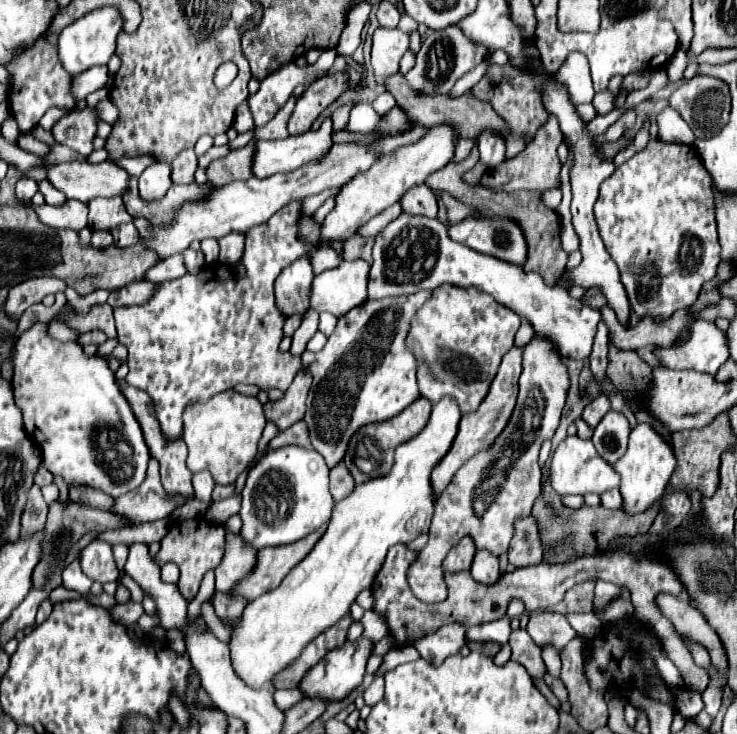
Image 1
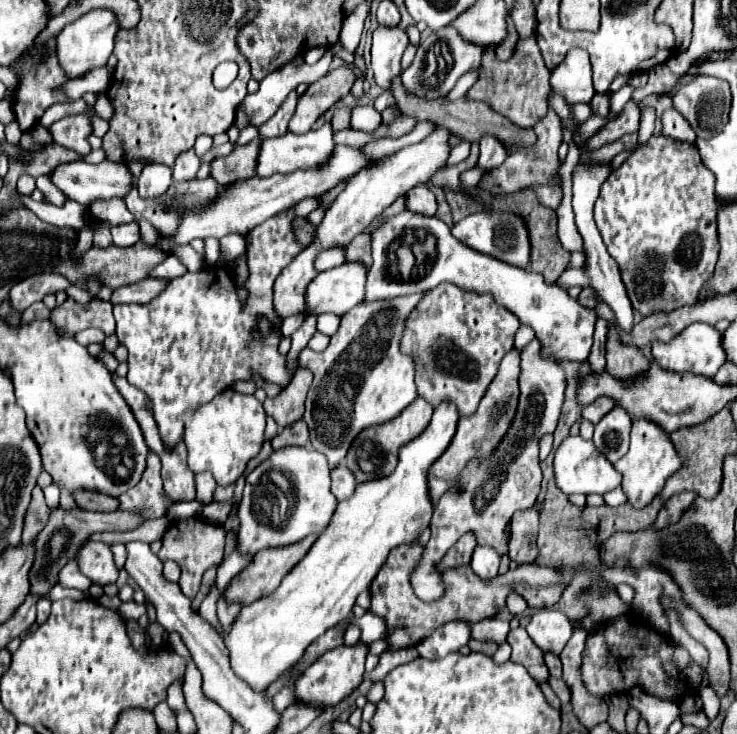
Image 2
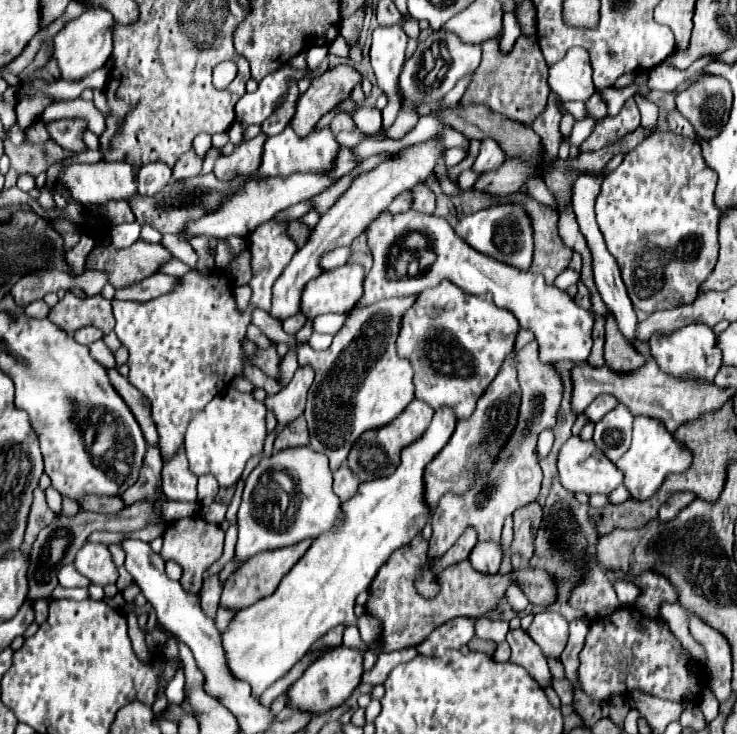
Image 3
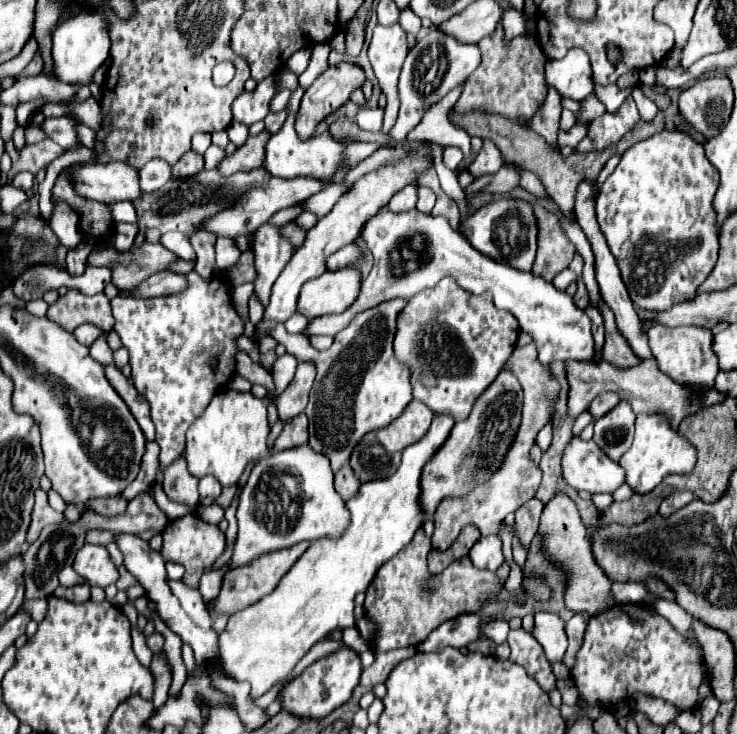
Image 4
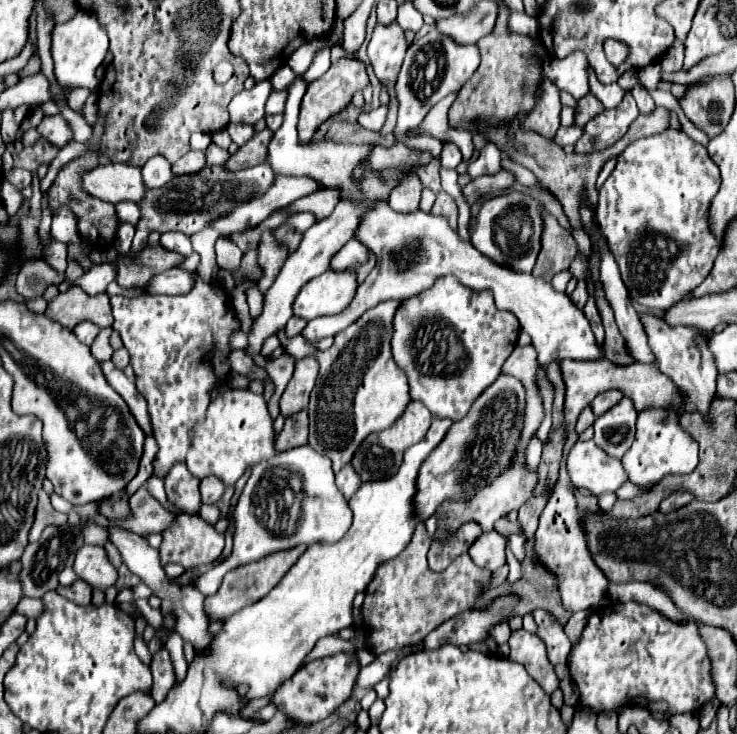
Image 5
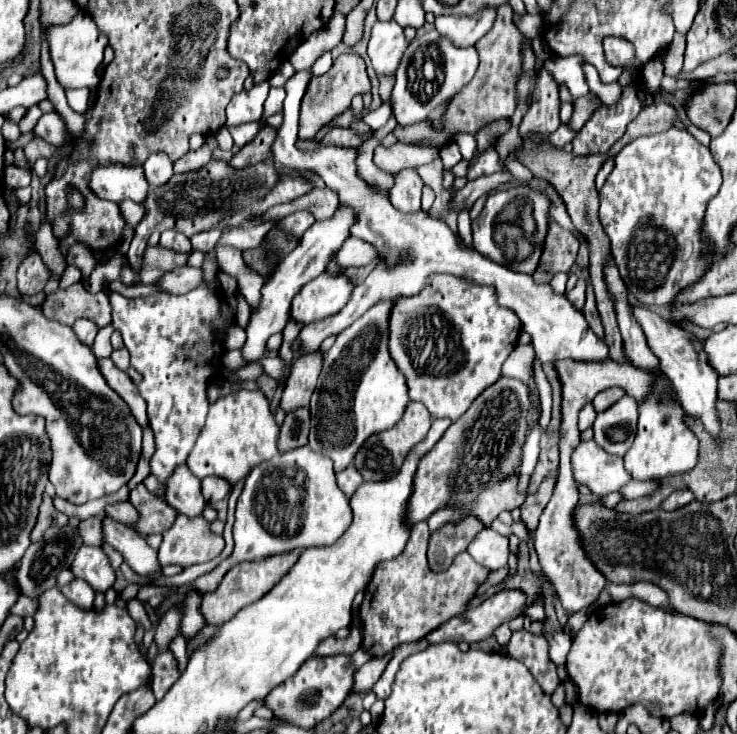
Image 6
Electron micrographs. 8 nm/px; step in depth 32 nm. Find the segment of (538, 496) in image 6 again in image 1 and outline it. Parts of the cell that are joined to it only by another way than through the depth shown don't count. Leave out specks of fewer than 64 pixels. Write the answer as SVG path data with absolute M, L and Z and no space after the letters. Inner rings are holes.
M528 514L514 522L514 536L510 542L508 558L514 566L532 566L542 560L542 548L538 542L538 526L536 516Z

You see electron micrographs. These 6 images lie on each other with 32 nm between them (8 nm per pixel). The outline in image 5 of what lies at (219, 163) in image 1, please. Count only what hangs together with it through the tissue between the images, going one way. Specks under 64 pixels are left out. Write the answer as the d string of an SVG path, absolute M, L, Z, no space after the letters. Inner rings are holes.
M264 128L262 132L258 132L236 154L232 154L232 158L226 162L226 168L228 170L244 170L244 168L262 164L268 158L268 144L270 144L272 136L274 136L274 132L270 128Z

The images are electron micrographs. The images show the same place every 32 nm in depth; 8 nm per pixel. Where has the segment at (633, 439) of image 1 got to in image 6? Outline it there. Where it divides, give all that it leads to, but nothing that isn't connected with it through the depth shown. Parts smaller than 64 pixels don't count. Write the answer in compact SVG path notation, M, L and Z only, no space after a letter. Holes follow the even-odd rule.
M666 388L662 394L650 394L640 402L638 432L632 448L624 456L624 466L636 480L664 478L668 474L686 472L696 466L698 438L686 424L686 412L674 390Z

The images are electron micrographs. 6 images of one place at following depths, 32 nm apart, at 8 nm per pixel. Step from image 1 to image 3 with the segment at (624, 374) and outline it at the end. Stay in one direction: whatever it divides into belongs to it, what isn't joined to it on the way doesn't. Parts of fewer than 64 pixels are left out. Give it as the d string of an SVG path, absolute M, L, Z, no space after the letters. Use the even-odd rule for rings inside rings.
M612 312L606 316L606 346L604 346L604 360L610 364L610 368L618 372L630 372L640 368L646 358L640 356L634 348L630 348L628 340L620 334L616 328L616 320L612 318Z

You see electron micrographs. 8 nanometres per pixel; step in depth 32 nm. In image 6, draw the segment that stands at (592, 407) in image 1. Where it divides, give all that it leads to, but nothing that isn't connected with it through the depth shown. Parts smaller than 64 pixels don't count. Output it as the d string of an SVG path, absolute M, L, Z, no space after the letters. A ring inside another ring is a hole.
M608 388L608 390L602 390L602 392L598 392L598 394L596 394L596 398L592 400L592 402L594 402L594 408L596 408L596 412L602 412L604 408L612 406L612 404L614 404L616 400L620 400L624 394L626 394L626 392L624 392L622 388Z

